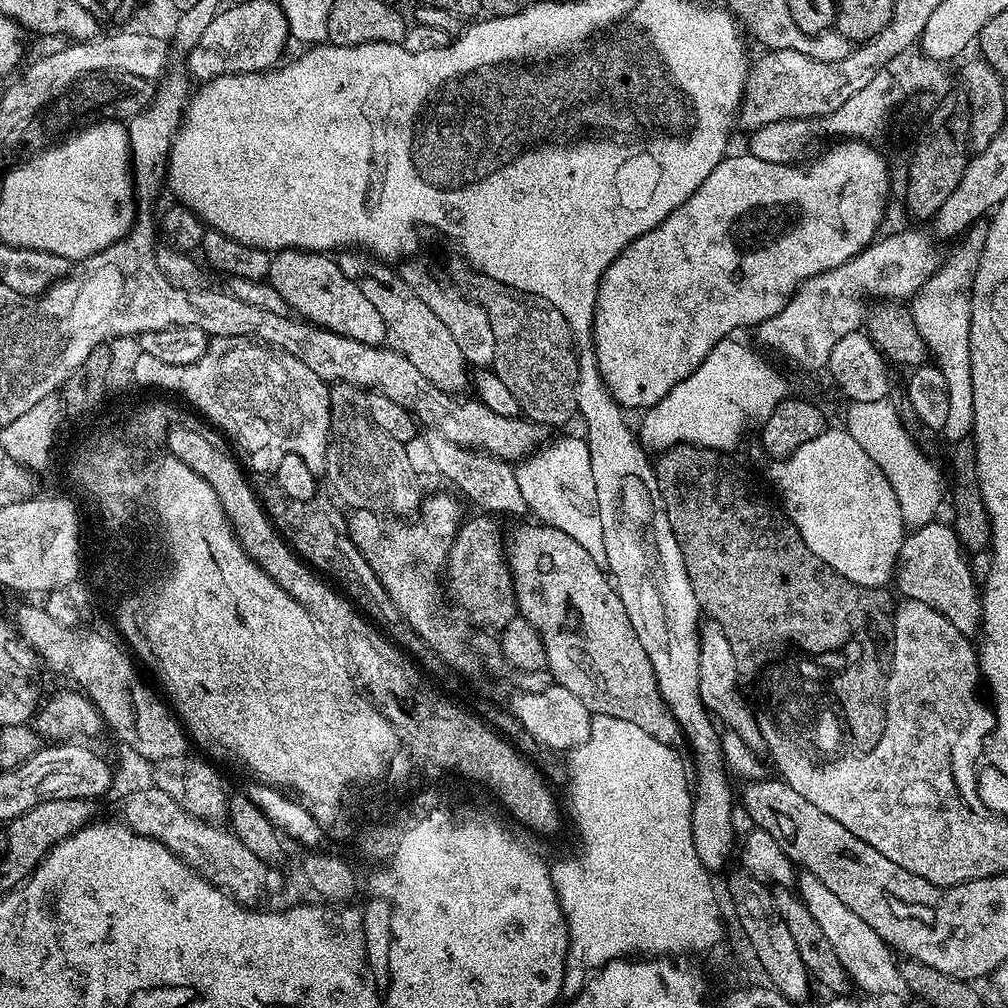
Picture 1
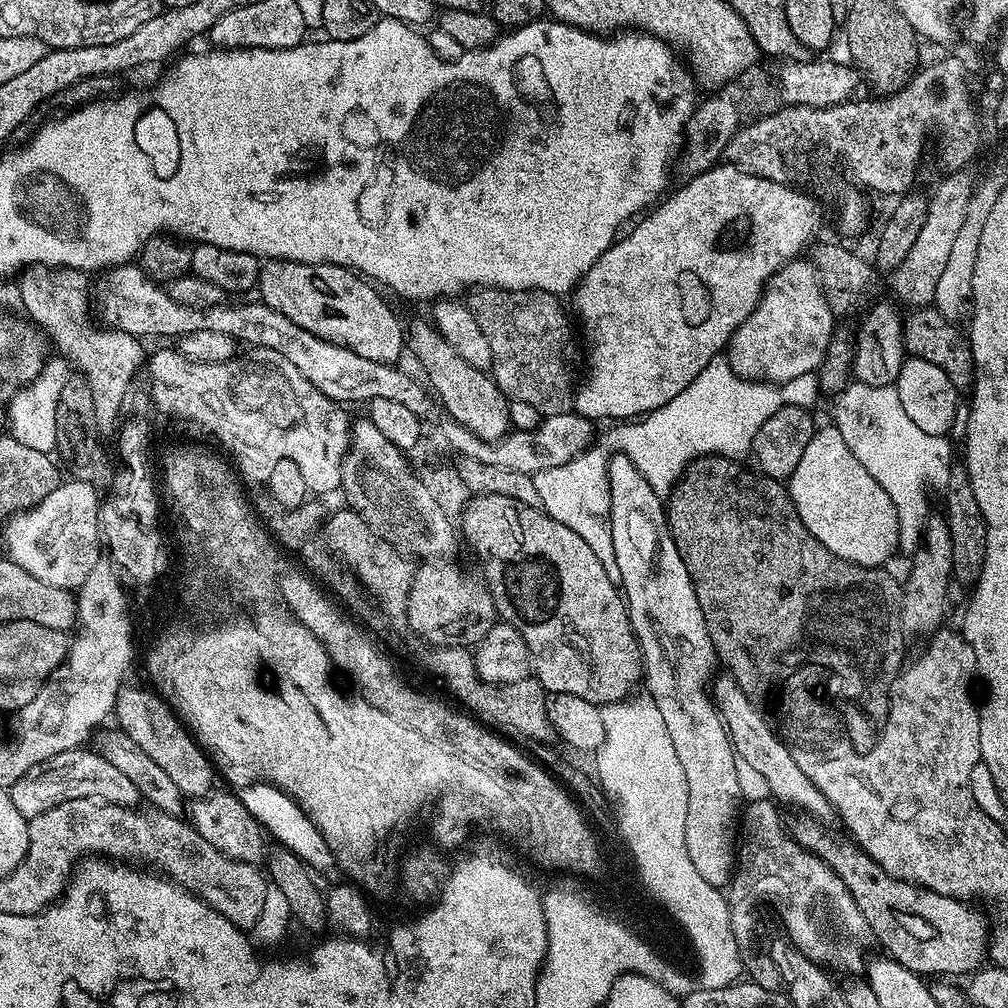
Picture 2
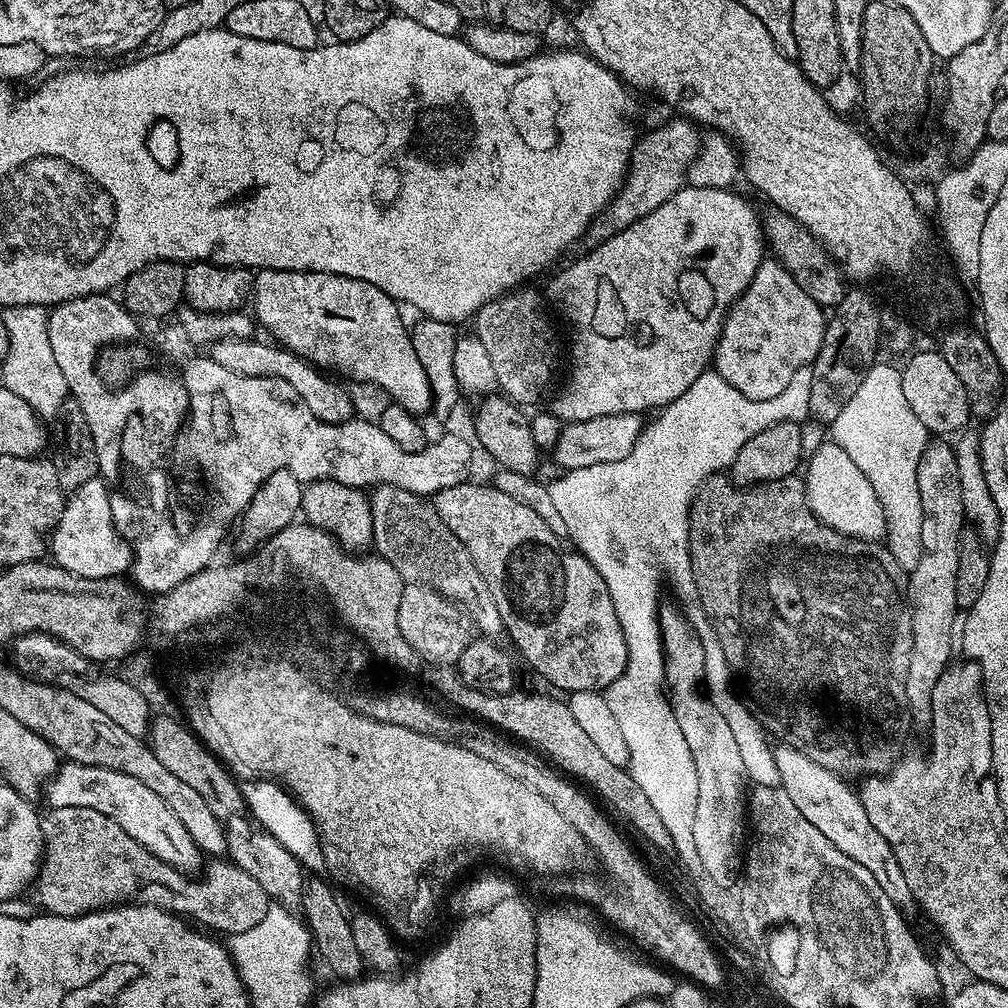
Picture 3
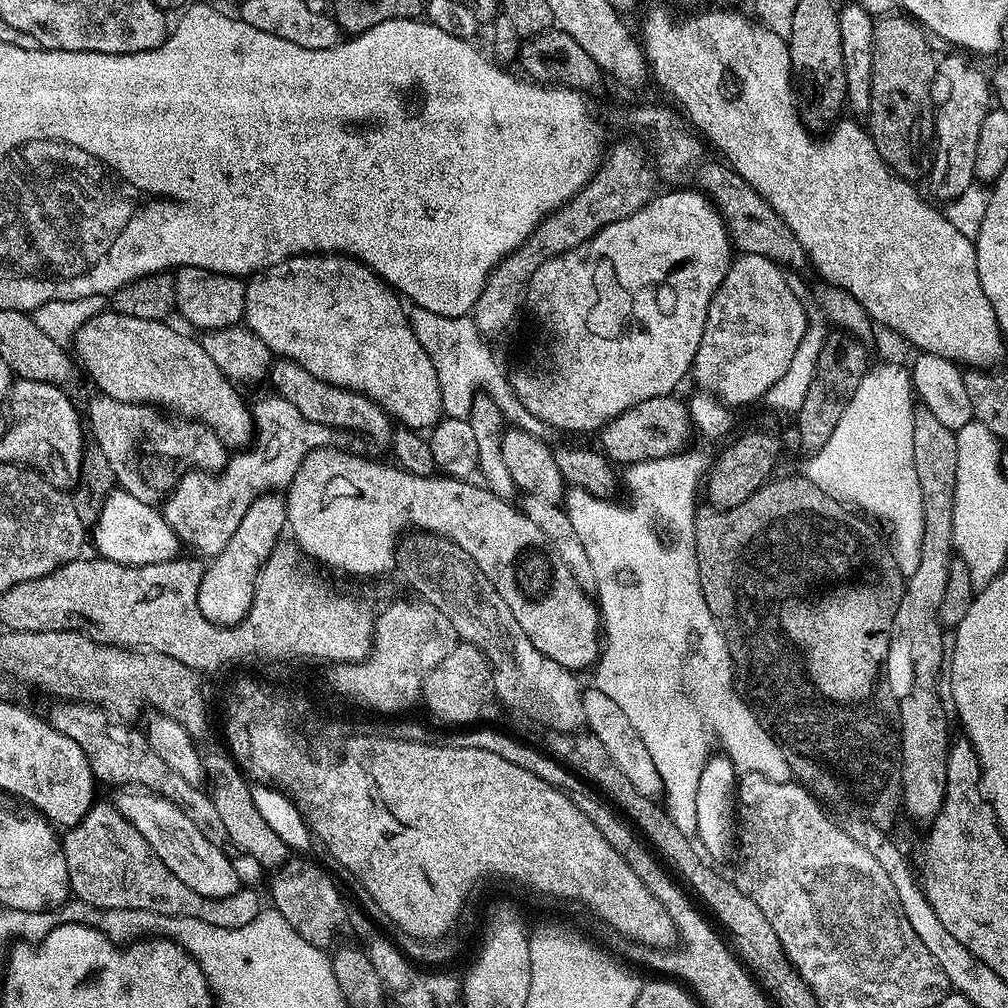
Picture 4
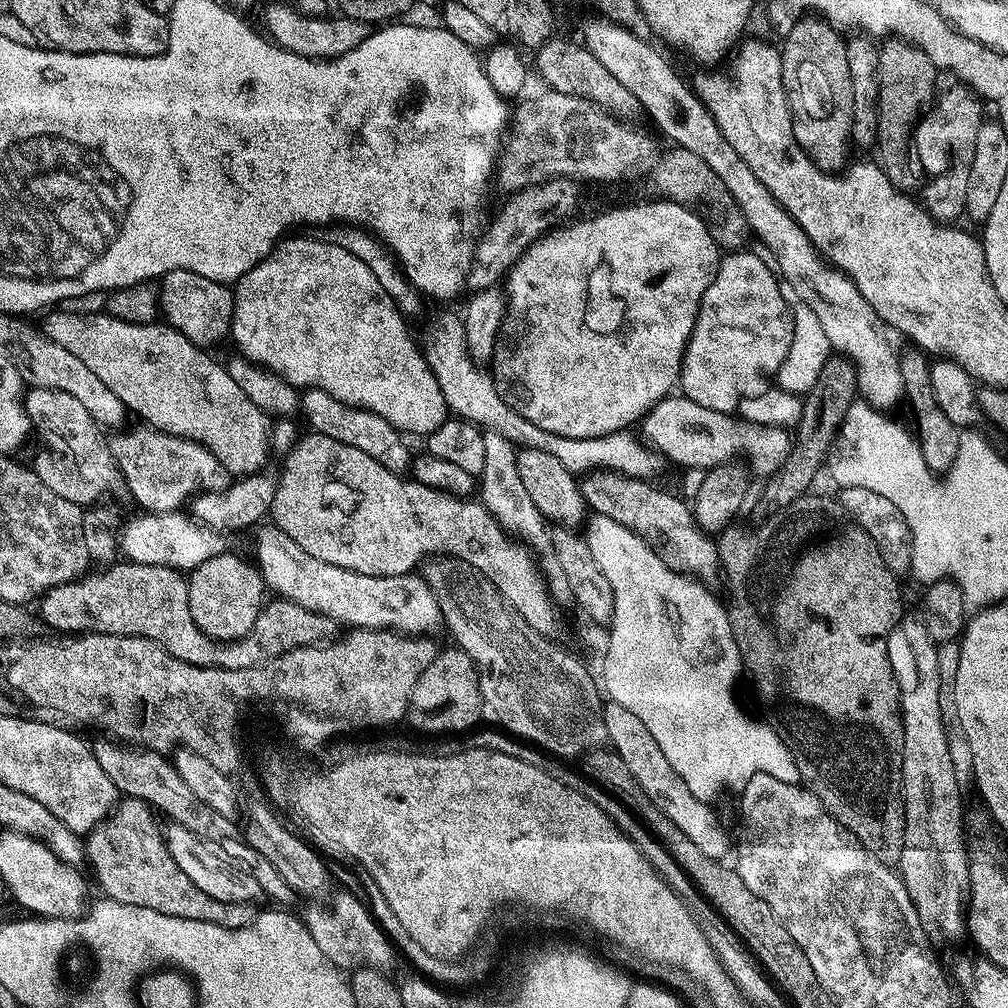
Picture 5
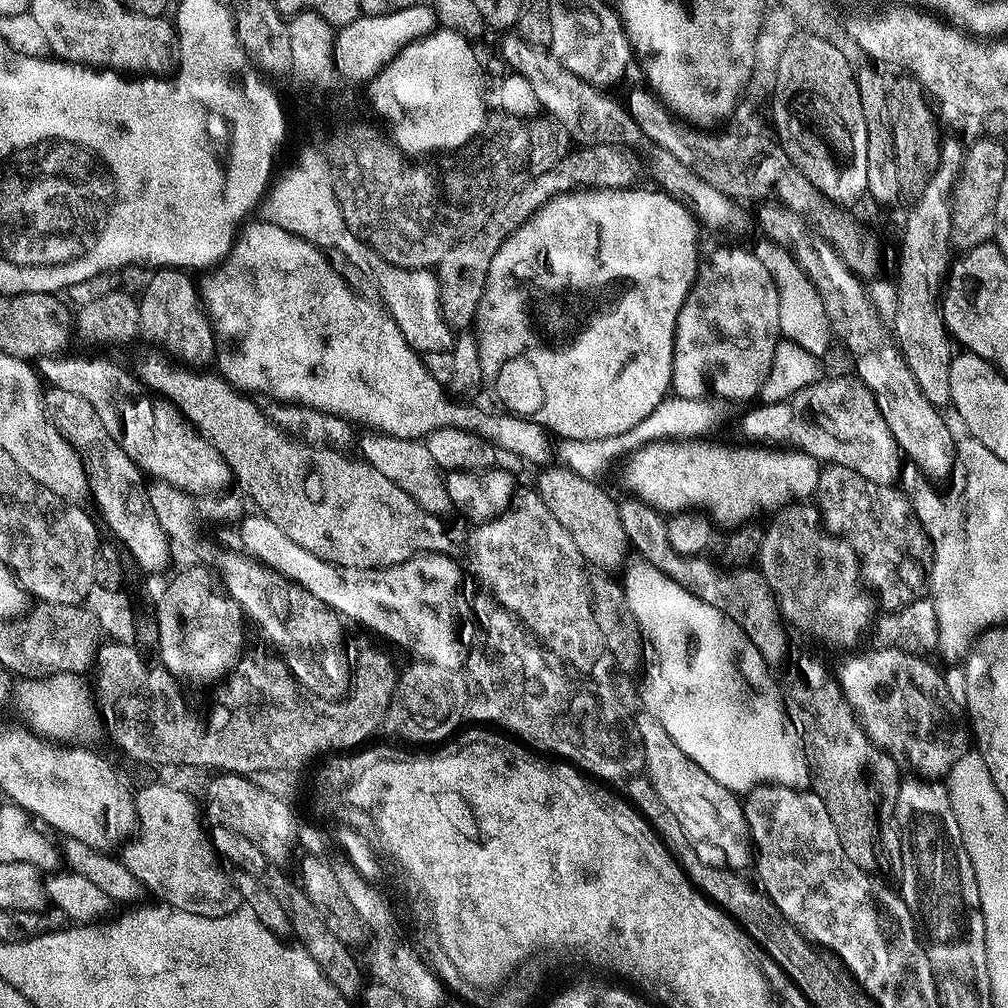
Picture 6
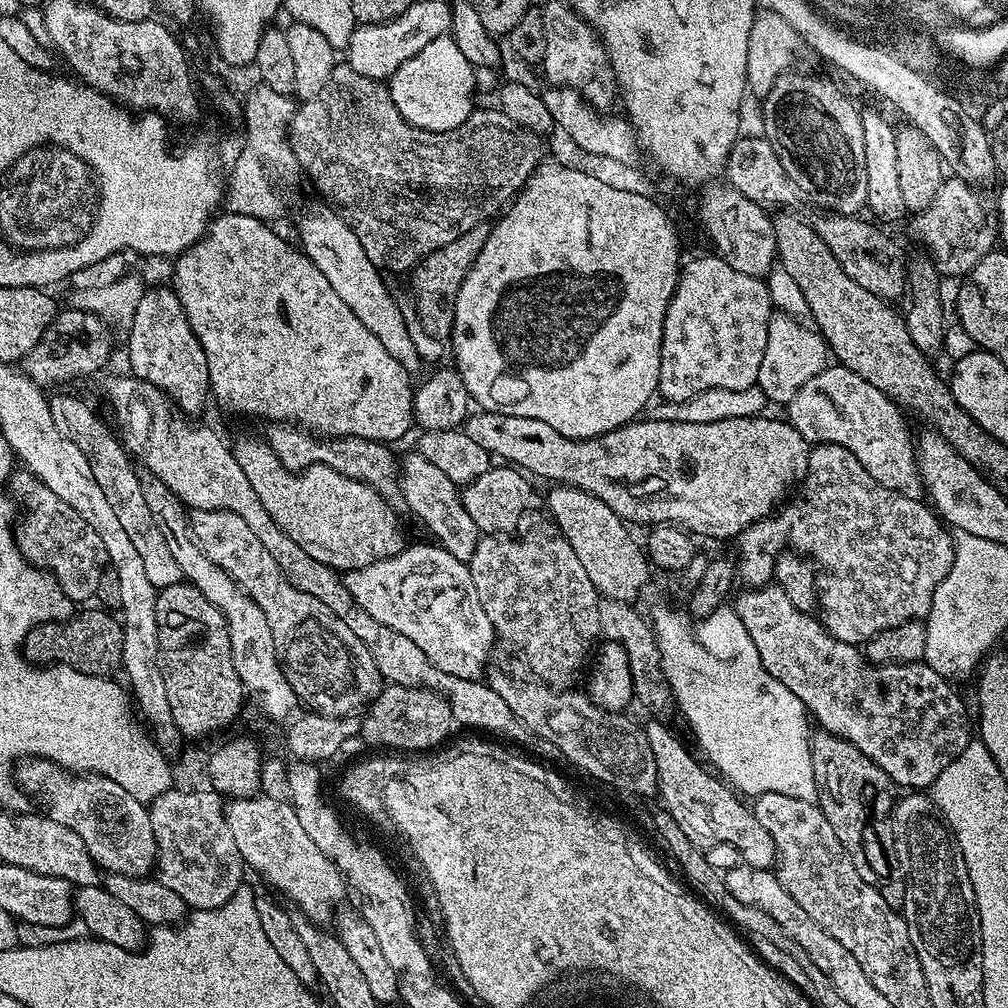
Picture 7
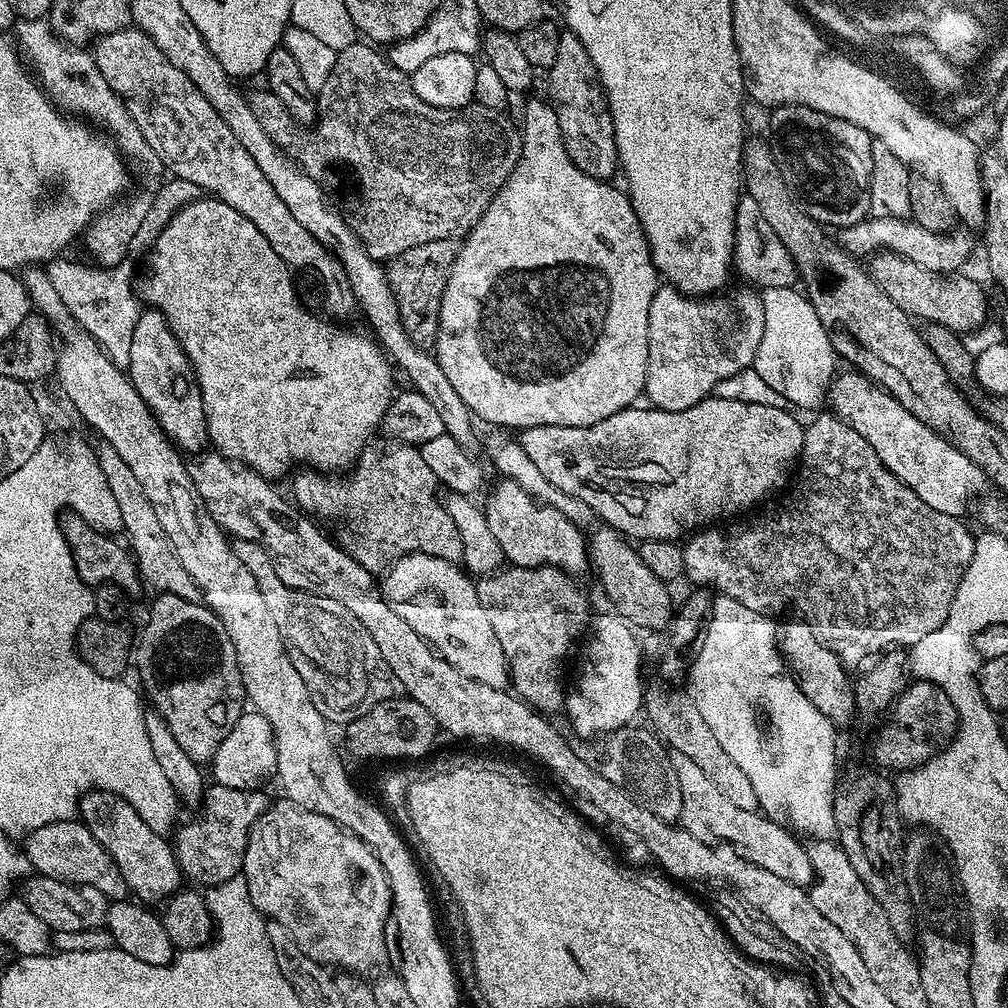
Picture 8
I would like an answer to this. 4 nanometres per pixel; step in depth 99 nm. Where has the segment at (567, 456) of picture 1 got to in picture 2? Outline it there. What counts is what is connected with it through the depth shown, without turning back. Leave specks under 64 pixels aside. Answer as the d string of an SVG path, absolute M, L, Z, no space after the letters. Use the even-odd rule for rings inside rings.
M599 442L593 443L585 452L578 454L566 466L550 466L550 470L542 470L532 476L534 486L538 489L540 508L562 526L570 526L578 538L583 538L598 554L598 562L606 566L606 570L614 578L618 577L618 566L614 558L614 542L612 541L612 523L608 517L610 490L608 489L608 458L610 449Z

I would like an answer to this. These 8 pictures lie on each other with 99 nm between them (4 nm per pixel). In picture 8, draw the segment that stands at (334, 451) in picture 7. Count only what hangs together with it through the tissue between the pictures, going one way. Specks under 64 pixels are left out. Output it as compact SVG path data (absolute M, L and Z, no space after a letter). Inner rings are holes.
M388 442L384 444L369 443L361 450L354 467L347 473L348 481L343 484L340 478L325 474L319 470L300 470L291 477L291 499L301 512L317 521L329 520L340 524L334 533L335 539L354 562L358 562L367 572L380 574L393 562L410 552L425 552L431 556L441 556L444 560L459 561L463 554L462 540L458 527L444 508L441 497L436 497L438 485L430 466L422 462L419 447L414 444Z

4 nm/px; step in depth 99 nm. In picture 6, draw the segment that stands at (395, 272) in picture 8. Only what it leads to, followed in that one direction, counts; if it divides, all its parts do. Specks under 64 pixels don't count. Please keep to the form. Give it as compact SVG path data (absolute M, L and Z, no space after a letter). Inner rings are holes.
M597 142L586 147L590 148L584 148L581 152L569 151L567 156L550 166L550 170L540 172L529 184L522 185L505 204L500 205L496 215L482 226L480 232L451 248L446 258L442 258L438 265L440 311L451 329L467 329L473 323L492 259L508 238L515 235L544 205L577 190L627 189L637 183L636 160L628 153L631 151L614 144Z

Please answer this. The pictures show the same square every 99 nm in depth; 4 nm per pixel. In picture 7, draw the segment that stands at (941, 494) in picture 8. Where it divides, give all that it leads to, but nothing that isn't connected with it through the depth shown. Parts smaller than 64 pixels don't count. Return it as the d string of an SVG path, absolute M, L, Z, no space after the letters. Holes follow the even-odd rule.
M841 364L827 365L798 390L786 405L786 412L788 422L809 444L840 445L850 450L880 485L912 499L921 497L916 444L902 416L903 411L860 374Z

